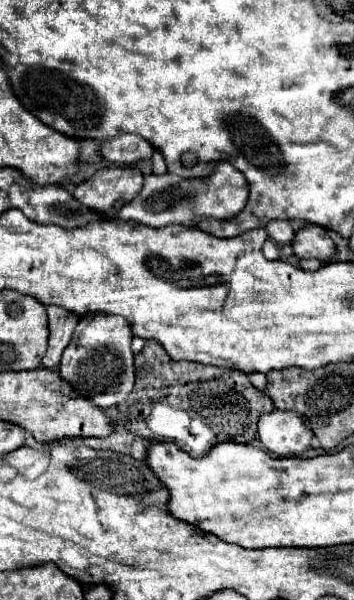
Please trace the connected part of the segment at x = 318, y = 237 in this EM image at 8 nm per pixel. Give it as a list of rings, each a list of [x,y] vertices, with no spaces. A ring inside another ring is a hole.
[[[305,224],[293,238],[293,252],[297,258],[315,258],[321,262],[329,262],[335,256],[337,248],[323,226]]]

